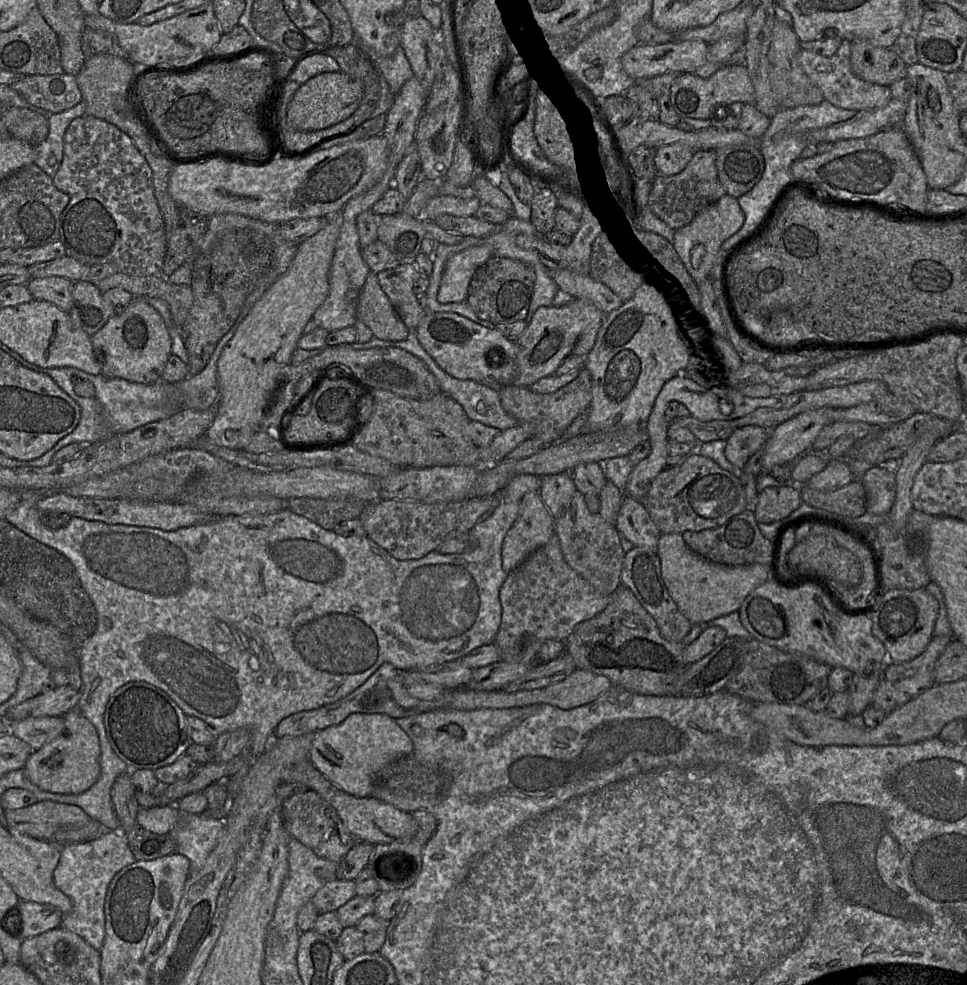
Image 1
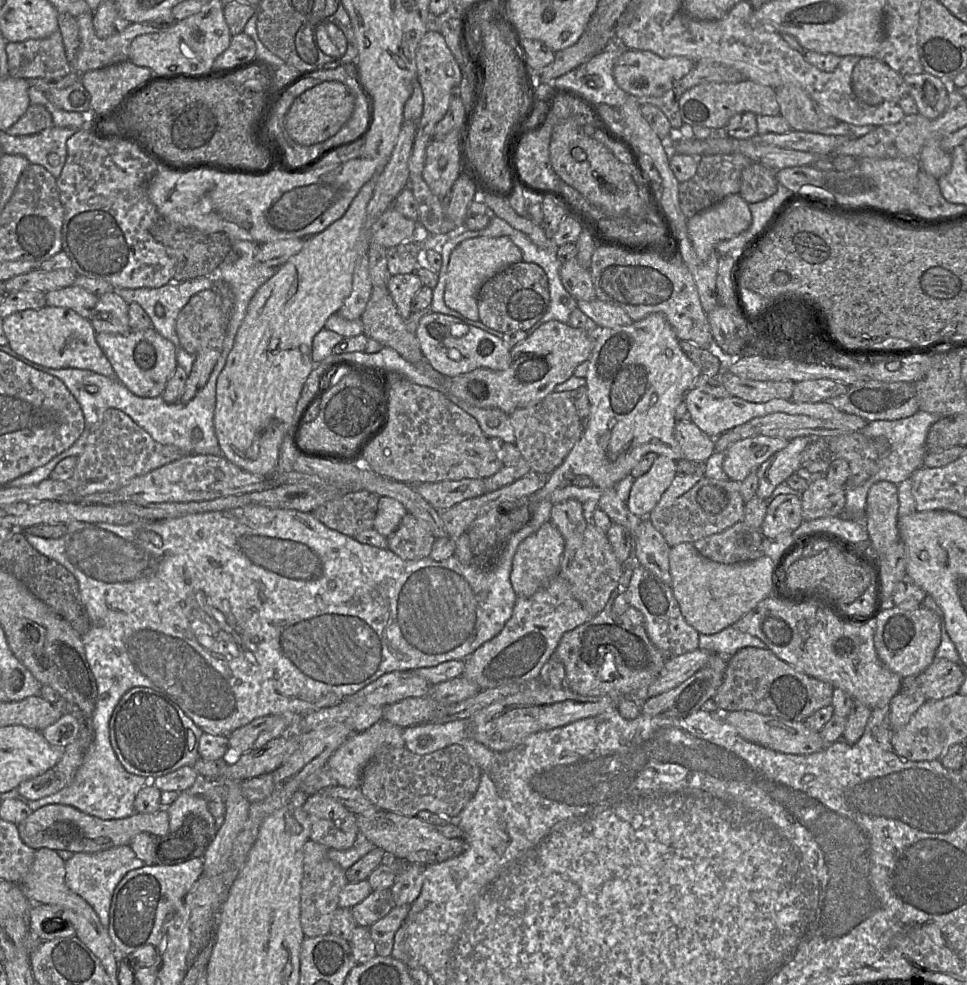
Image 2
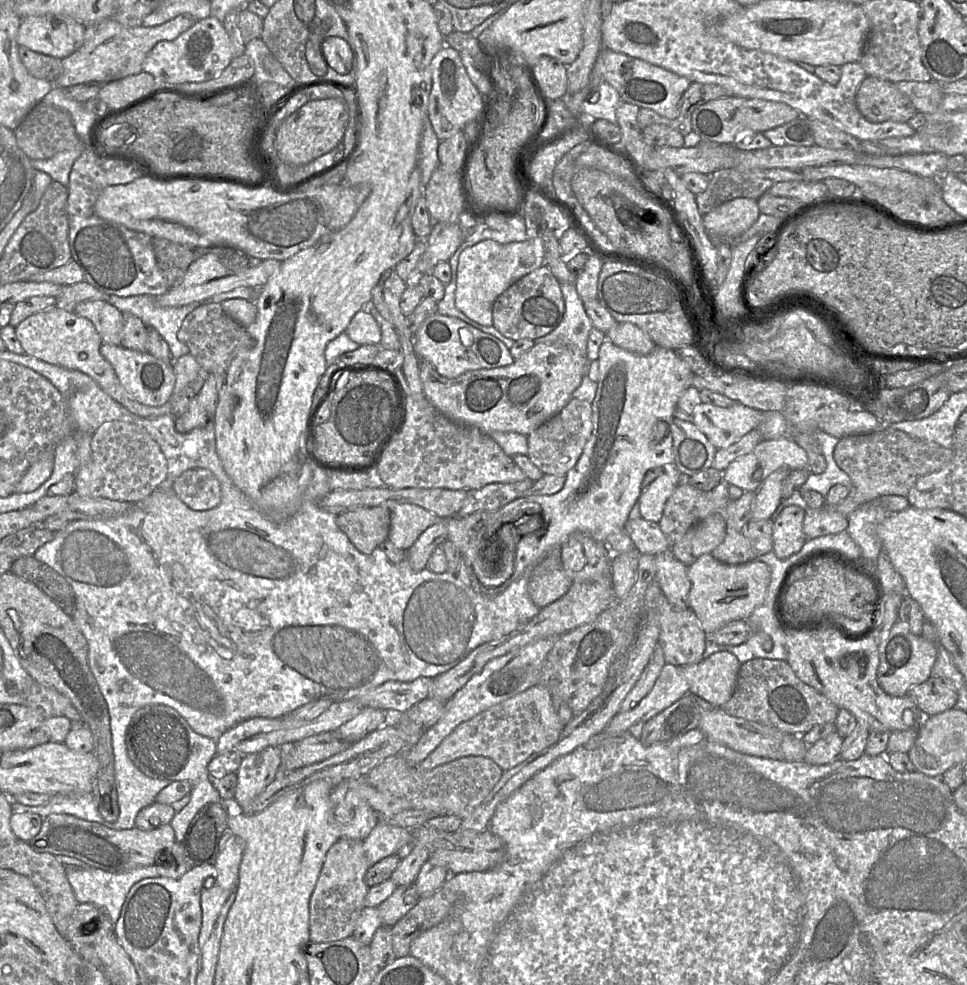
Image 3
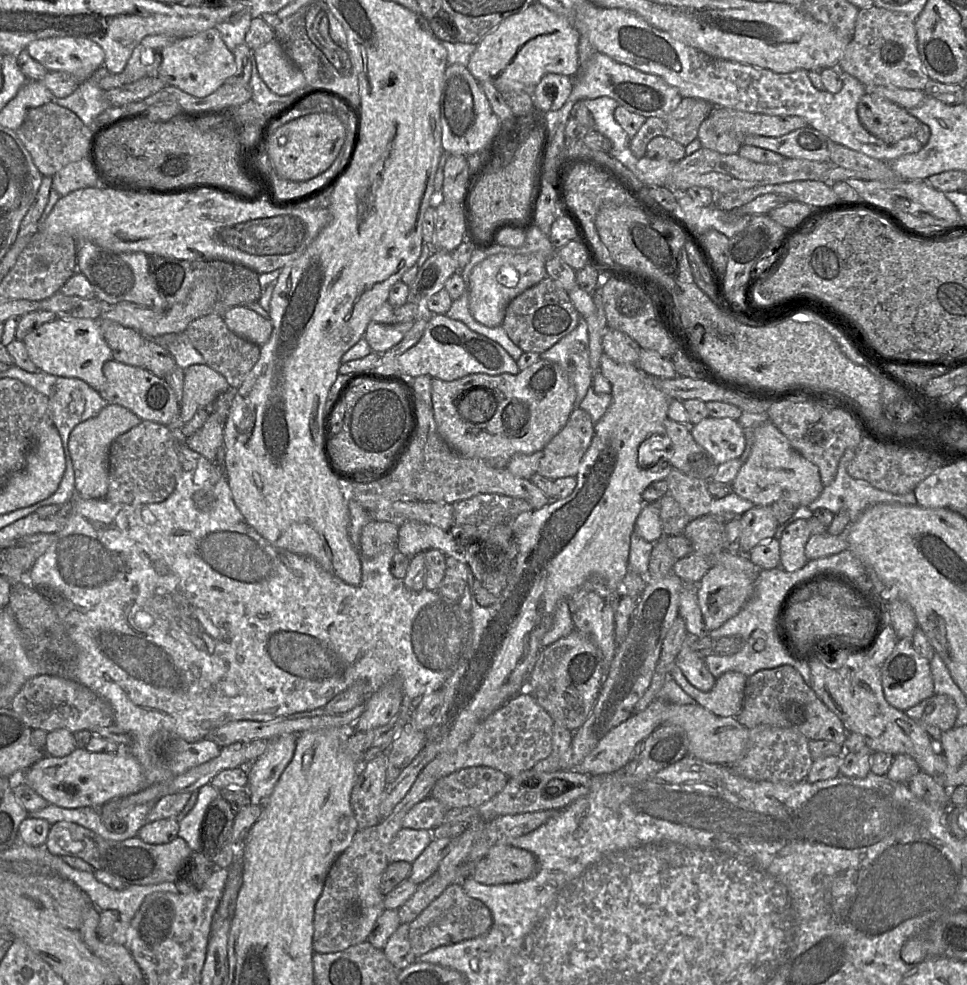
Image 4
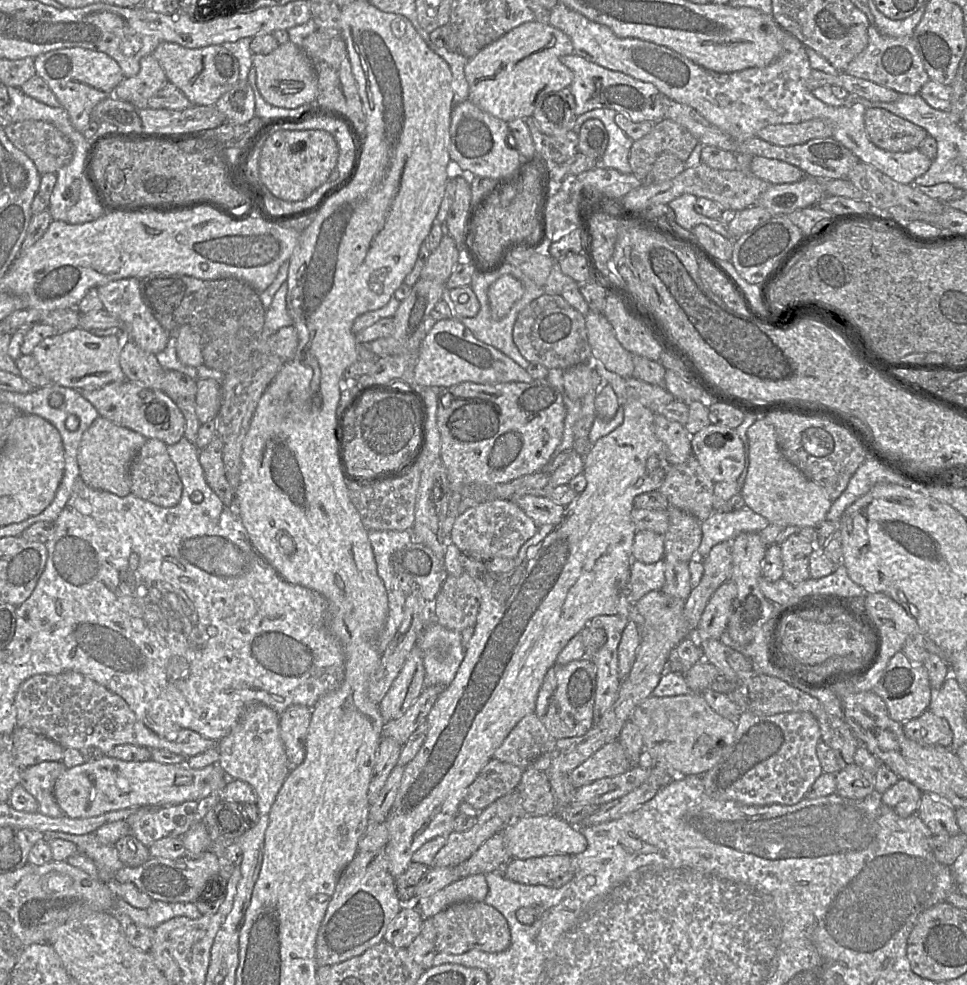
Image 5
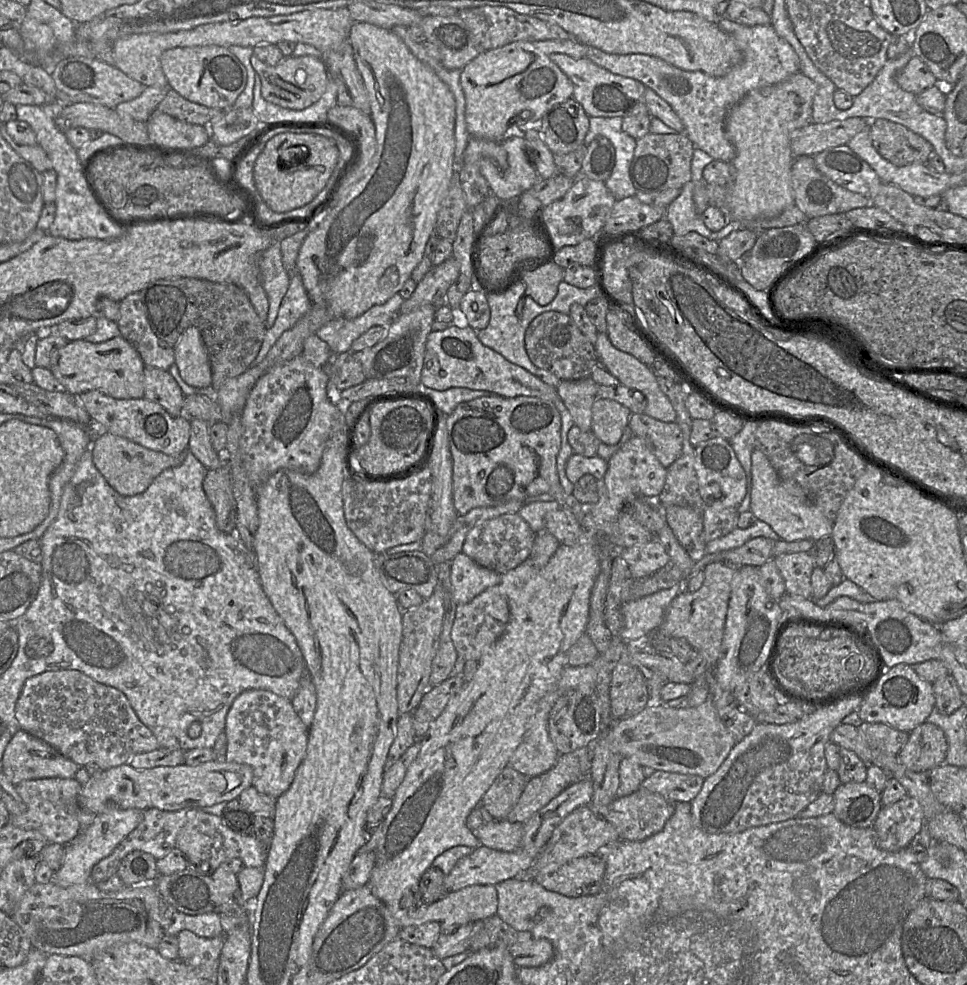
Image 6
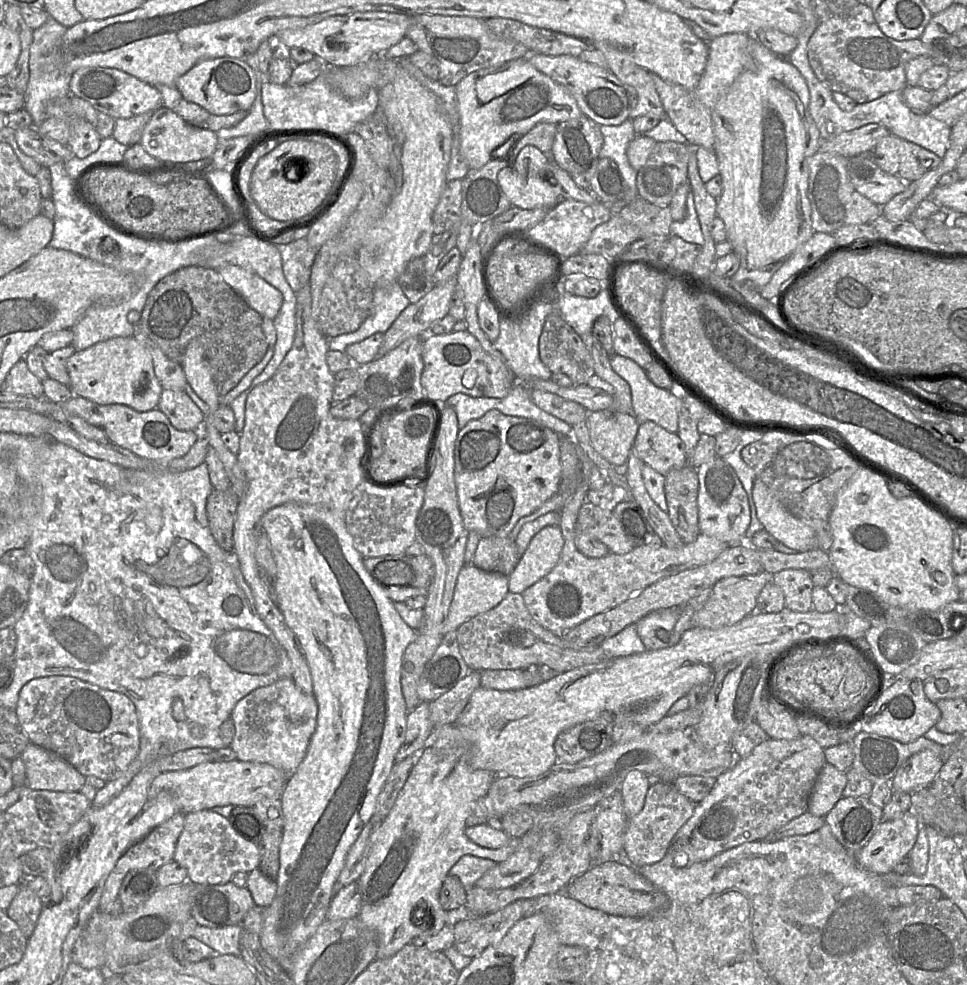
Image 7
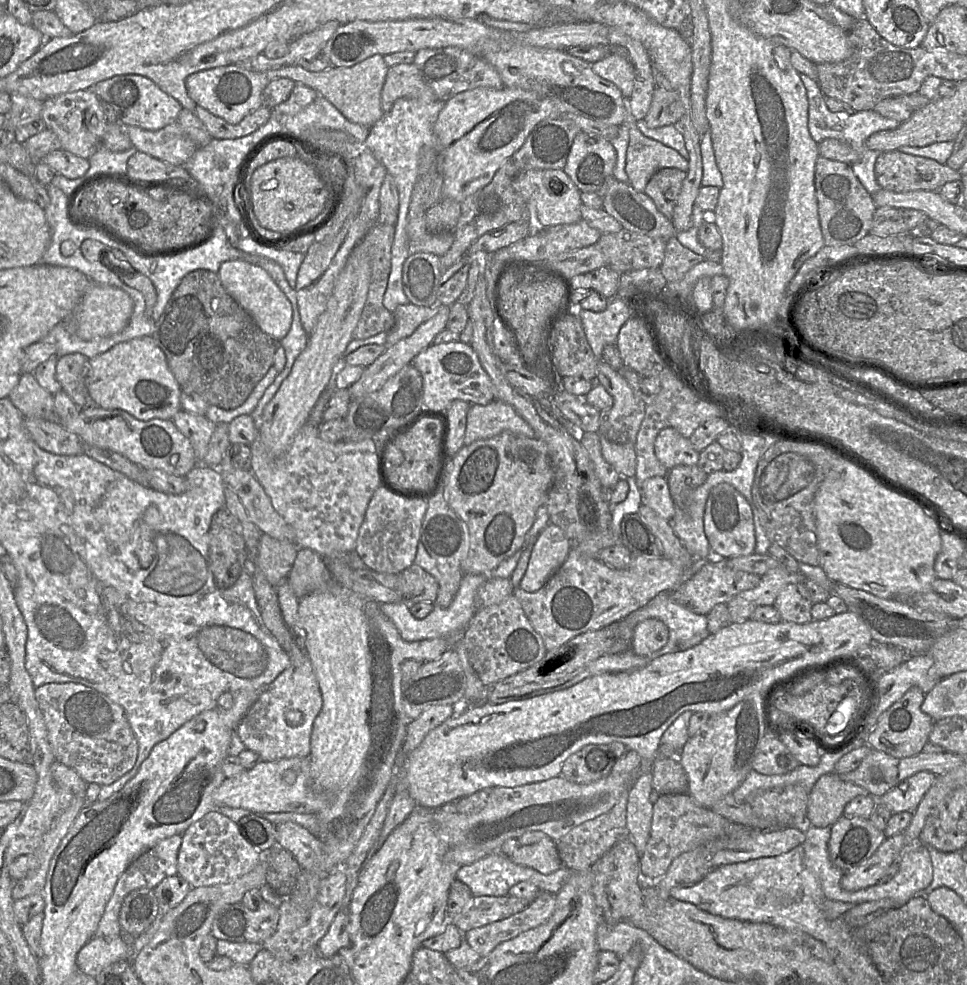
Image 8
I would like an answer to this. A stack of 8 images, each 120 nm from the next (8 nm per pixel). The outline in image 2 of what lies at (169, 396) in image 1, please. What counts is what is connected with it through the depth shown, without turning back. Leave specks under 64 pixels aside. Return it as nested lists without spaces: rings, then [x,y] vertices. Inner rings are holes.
[[[225,336],[224,344],[221,354],[213,368],[211,375],[206,383],[206,385],[195,395],[195,397],[187,403],[178,401],[174,404],[168,404],[164,401],[162,396],[156,398],[142,398],[134,395],[128,388],[122,384],[116,377],[110,378],[100,374],[95,373],[93,376],[82,375],[83,387],[76,392],[73,392],[73,396],[79,403],[83,415],[84,415],[84,430],[78,439],[68,448],[75,446],[85,447],[89,438],[89,435],[93,432],[93,427],[97,422],[100,415],[108,408],[118,409],[127,416],[129,416],[139,427],[151,435],[151,437],[157,442],[164,445],[173,445],[187,455],[214,455],[223,456],[221,448],[218,444],[215,429],[214,429],[214,412],[216,407],[216,386],[217,379],[222,369],[225,366],[227,357],[233,347],[235,338],[231,336]]]

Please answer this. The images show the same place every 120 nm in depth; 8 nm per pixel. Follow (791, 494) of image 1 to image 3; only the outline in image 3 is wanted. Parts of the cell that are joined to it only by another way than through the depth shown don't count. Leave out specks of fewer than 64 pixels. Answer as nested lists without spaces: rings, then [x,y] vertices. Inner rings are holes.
[[[787,505],[773,520],[773,552],[779,559],[788,559],[803,548],[806,542],[804,514],[799,506]]]

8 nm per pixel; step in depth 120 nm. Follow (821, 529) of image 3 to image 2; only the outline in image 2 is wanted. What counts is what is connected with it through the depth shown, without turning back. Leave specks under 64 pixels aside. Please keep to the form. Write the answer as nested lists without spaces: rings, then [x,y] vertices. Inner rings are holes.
[[[826,477],[816,479],[801,493],[803,521],[838,517],[845,510],[845,498],[845,486],[831,484]]]

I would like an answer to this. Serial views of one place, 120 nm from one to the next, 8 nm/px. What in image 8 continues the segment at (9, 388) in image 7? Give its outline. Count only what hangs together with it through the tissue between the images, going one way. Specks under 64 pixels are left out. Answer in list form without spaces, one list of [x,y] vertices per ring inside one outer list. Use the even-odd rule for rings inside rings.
[[[21,373],[18,384],[8,398],[24,417],[60,423],[60,417],[55,412],[53,395],[38,383],[33,373]]]

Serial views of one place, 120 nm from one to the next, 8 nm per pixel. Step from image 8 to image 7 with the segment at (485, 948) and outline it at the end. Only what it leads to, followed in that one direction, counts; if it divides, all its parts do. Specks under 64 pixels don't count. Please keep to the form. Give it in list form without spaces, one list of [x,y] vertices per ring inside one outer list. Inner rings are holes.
[[[530,899],[516,901],[505,908],[482,917],[473,917],[453,925],[454,944],[457,951],[474,959],[489,945],[502,939],[507,932],[521,919],[533,915],[534,902]]]

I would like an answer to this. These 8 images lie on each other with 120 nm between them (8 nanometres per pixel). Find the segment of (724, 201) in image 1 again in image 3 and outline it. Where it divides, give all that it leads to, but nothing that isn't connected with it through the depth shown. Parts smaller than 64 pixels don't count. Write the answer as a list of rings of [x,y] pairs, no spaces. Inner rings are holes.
[[[735,198],[703,215],[709,236],[736,238],[748,230],[760,215],[756,200]]]

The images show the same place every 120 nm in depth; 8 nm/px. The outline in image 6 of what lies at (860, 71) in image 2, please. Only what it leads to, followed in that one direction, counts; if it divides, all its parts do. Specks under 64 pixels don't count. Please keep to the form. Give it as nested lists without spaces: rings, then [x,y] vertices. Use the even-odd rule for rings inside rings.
[[[886,119],[871,120],[870,134],[875,150],[898,167],[927,163],[929,155],[934,151],[932,144],[922,136]]]

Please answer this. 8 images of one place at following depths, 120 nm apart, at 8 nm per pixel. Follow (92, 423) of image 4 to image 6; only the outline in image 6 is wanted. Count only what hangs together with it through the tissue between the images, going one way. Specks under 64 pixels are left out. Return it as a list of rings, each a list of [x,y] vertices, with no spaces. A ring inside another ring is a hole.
[[[101,430],[98,436],[92,437],[90,449],[98,471],[107,483],[122,496],[132,496],[145,491],[162,471],[179,466],[185,456],[185,453],[167,455],[150,450],[105,430]]]

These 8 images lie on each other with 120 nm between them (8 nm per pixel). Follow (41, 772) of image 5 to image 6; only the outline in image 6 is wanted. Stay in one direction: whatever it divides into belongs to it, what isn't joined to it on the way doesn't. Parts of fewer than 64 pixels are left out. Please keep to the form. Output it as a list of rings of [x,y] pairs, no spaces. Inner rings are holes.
[[[44,778],[24,780],[16,786],[26,810],[19,815],[10,815],[9,822],[25,830],[36,830],[46,843],[66,845],[80,832],[80,813],[83,812],[78,803],[81,785],[74,778]]]

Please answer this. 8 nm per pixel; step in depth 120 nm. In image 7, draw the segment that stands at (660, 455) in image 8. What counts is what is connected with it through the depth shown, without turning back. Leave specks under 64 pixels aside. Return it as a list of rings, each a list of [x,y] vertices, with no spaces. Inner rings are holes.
[[[652,421],[640,422],[637,435],[633,444],[633,451],[644,463],[650,465],[662,475],[667,475],[671,470],[685,467],[688,459],[685,453],[685,444],[676,432],[670,432]]]

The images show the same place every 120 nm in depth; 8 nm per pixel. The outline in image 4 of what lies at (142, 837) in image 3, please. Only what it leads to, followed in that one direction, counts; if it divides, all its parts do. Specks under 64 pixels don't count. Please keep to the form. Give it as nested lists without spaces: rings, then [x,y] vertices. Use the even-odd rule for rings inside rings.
[[[67,821],[57,822],[50,826],[43,846],[52,855],[81,858],[94,870],[108,872],[131,885],[155,885],[179,880],[193,853],[179,835],[173,841],[160,845],[146,843],[138,836],[122,841],[106,840],[81,825]]]

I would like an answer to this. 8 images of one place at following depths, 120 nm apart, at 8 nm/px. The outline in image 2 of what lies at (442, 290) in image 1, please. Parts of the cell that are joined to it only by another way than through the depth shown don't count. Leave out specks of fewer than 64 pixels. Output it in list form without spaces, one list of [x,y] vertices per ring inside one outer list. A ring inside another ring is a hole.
[[[477,237],[463,241],[451,253],[444,302],[472,321],[478,321],[477,295],[482,285],[508,266],[521,262],[521,250],[508,237]]]

